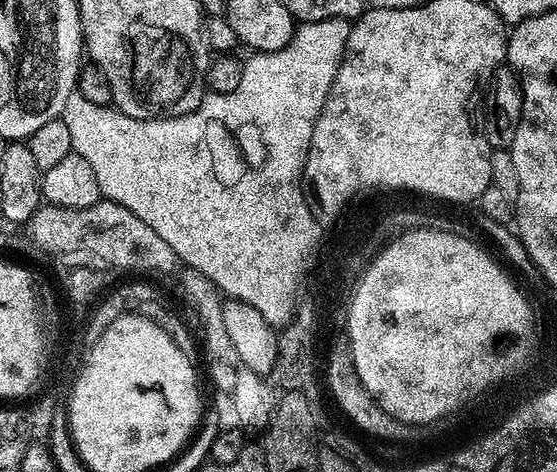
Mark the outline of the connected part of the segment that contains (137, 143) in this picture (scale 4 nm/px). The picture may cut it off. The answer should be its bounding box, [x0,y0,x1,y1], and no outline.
[75,21,347,288]

